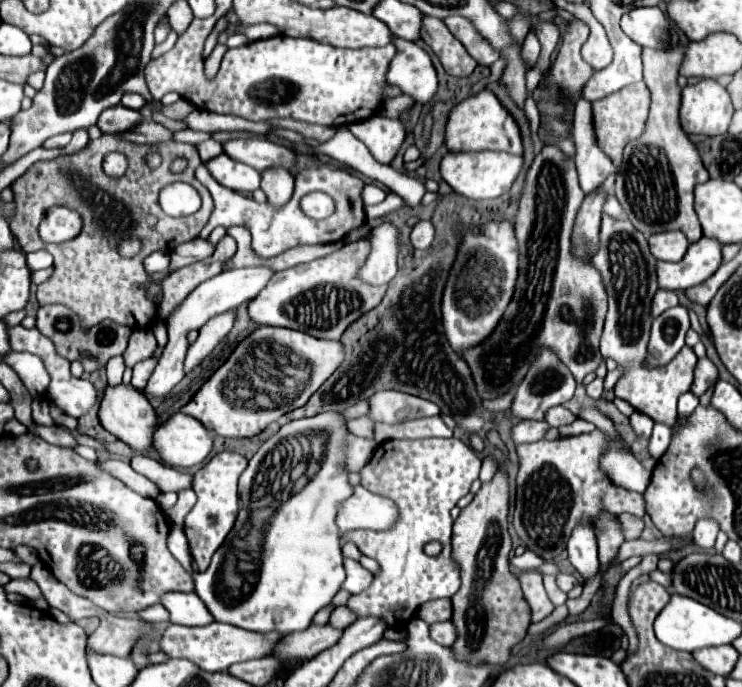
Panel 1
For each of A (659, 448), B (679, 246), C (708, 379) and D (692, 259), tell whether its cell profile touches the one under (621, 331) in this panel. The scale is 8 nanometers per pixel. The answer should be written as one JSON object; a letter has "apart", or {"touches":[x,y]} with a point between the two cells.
{"A":{"touches":[665,424]},"B":{"touches":[651,250]},"C":{"touches":[694,374]},"D":{"touches":[656,274]}}

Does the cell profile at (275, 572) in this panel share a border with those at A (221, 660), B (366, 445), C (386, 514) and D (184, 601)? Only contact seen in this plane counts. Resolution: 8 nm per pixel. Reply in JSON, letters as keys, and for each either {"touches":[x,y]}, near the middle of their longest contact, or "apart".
{"A":{"touches":[247,629]},"B":{"touches":[341,453]},"C":{"touches":[336,513]},"D":{"touches":[205,605]}}

